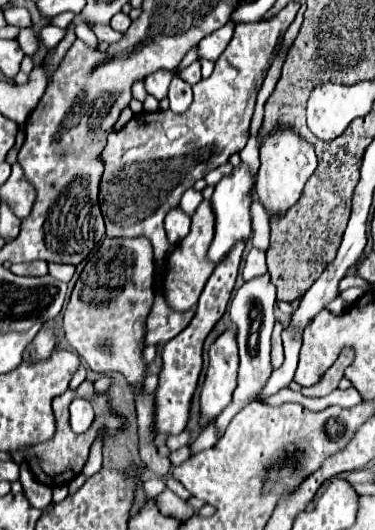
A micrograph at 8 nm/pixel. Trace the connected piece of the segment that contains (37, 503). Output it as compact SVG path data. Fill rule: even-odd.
M26 460L20 464L20 482L24 486L24 494L28 496L30 504L34 504L34 508L44 510L52 502L52 488L34 480L32 470Z

